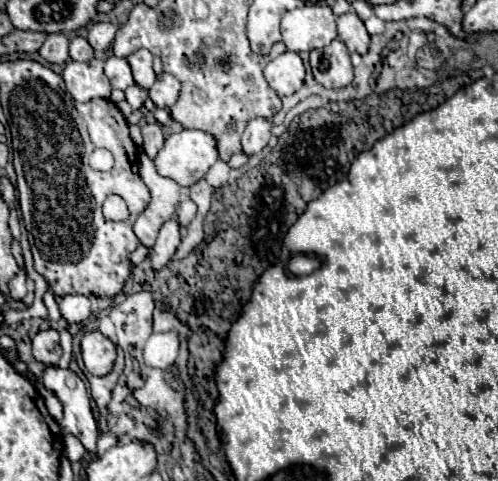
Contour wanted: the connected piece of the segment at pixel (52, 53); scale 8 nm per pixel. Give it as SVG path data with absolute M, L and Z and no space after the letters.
M63 33L47 35L43 47L39 49L39 55L49 63L67 63L69 61L69 39Z

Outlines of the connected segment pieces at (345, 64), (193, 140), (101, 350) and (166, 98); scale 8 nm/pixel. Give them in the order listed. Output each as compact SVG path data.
M335 39L321 49L313 49L309 55L311 71L317 83L327 89L343 89L353 81L353 67L345 43Z
M183 129L181 133L169 135L155 157L157 171L171 177L181 187L189 187L203 179L209 167L217 161L217 139L211 133L195 129Z
M91 331L91 333L85 333L81 339L81 355L87 371L91 375L103 377L113 371L117 349L111 339L103 337L99 331Z
M163 73L157 77L157 81L153 83L153 87L149 89L149 95L153 99L153 103L161 109L169 109L177 103L177 97L179 97L179 89L181 89L181 83L169 75L169 73Z

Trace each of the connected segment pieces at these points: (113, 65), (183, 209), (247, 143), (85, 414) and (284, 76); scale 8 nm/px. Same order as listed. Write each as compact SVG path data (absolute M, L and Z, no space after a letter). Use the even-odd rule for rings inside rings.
M109 57L105 61L105 75L109 77L113 89L127 89L129 85L135 83L129 63L121 57Z
M191 199L181 201L179 209L177 209L177 221L181 221L181 229L187 229L187 225L191 223L191 219L195 217L195 203Z
M253 119L249 121L245 133L243 133L243 139L241 139L241 147L243 147L243 153L245 155L257 155L263 151L263 147L267 145L269 141L269 135L271 135L271 123L267 119Z
M47 367L43 373L41 383L55 391L55 395L61 399L65 409L65 421L61 421L63 435L71 433L75 435L89 453L97 455L97 421L91 411L89 393L83 385L83 381L71 371L61 367Z
M285 51L283 55L275 57L265 67L265 79L271 89L277 91L279 97L293 95L305 79L305 67L297 53Z

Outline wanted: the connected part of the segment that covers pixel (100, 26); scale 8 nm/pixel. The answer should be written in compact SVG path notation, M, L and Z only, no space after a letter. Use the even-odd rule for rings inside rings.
M99 21L99 23L93 23L87 31L87 41L91 43L91 47L101 53L105 51L113 39L115 39L115 33L117 33L117 25L109 23L109 21Z

